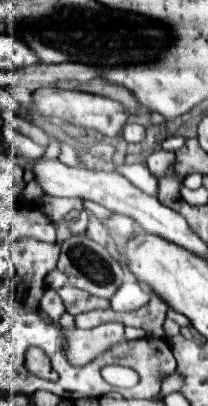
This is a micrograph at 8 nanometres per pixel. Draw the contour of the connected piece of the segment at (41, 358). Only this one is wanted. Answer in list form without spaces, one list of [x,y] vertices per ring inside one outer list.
[[[31,348],[25,356],[25,366],[31,374],[45,378],[45,380],[57,380],[57,372],[51,368],[49,358],[39,348]]]

